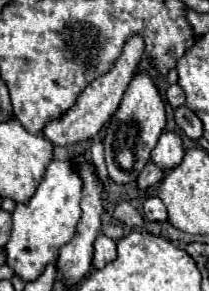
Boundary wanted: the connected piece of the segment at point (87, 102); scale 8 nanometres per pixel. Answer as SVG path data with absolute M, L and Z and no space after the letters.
M131 35L125 41L125 47L123 47L121 55L117 57L115 65L111 67L111 71L105 75L99 75L93 83L89 83L89 87L85 87L85 91L81 91L81 95L77 97L75 105L69 111L61 113L57 119L53 119L45 125L45 129L41 131L45 135L45 139L49 139L53 145L69 145L69 143L77 143L77 141L95 137L105 127L105 123L111 119L111 115L117 111L121 97L135 73L135 67L141 61L143 51L145 51L145 43L143 43L141 35Z

